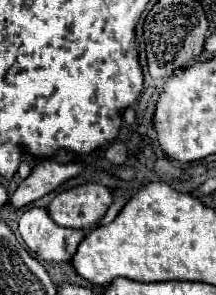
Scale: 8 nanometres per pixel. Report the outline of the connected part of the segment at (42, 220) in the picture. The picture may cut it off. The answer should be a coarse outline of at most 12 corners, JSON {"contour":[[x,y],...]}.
{"contour":[[45,208],[19,218],[29,252],[69,262],[83,230],[55,224]]}

